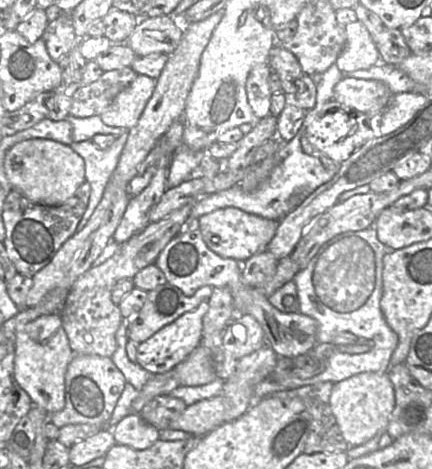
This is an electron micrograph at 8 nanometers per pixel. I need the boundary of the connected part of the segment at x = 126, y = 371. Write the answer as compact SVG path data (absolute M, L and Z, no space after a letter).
M124 319L116 332L117 348L112 356L112 360L123 373L127 383L130 383L137 391L140 391L152 373L146 371L128 358L126 352L128 341L127 321L128 319Z

